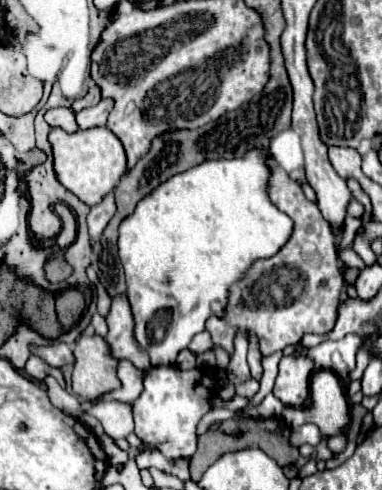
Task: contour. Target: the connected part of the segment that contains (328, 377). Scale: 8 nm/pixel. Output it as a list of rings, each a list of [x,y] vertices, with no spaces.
[[[316,369],[310,377],[310,397],[304,407],[284,407],[282,419],[288,427],[300,427],[304,423],[314,423],[322,431],[324,437],[336,437],[346,431],[350,425],[350,401],[348,401],[348,389],[342,383],[342,379],[330,371],[330,369]]]

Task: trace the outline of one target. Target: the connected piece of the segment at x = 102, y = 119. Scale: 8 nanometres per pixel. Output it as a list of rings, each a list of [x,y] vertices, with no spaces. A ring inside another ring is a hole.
[[[102,99],[98,105],[94,105],[90,109],[82,109],[80,113],[76,113],[80,129],[92,129],[92,127],[106,125],[106,119],[112,111],[112,105],[114,105],[112,99]]]

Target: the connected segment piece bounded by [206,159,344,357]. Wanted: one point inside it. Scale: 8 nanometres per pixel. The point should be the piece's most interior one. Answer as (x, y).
(296, 292)

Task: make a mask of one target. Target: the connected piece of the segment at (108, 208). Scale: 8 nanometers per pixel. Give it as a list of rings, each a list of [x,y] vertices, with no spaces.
[[[108,193],[102,203],[94,205],[88,213],[88,231],[90,231],[90,239],[96,241],[100,239],[102,231],[106,229],[106,223],[112,219],[112,215],[116,213],[116,205],[114,205],[114,193]]]

